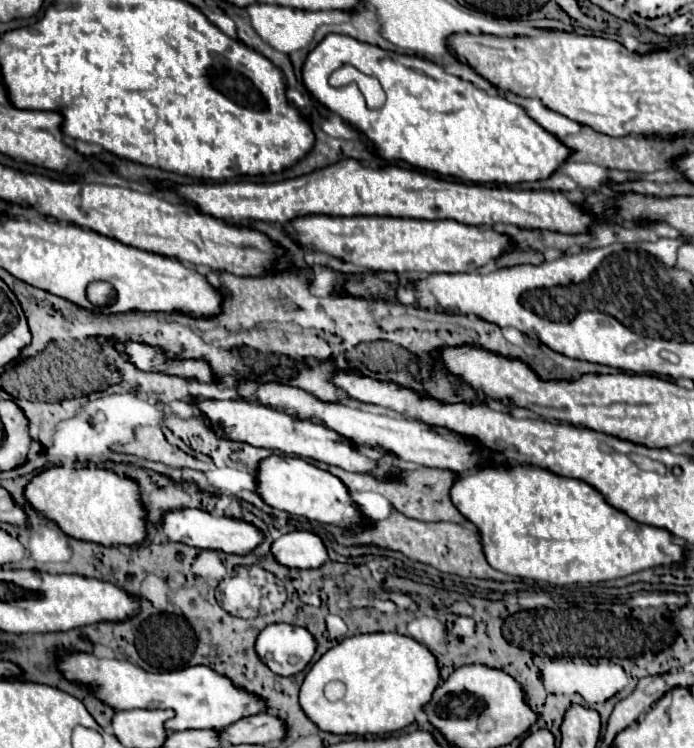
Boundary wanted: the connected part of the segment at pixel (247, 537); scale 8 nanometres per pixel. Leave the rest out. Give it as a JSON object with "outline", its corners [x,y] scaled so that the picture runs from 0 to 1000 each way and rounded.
{"outline":[[[265,679],[265,682],[242,684],[233,695],[233,711],[251,725],[262,725],[280,733],[294,733],[294,735],[317,735],[323,741],[340,741],[340,743],[354,743],[366,738],[380,722],[380,714],[375,711],[375,706],[369,706],[366,701],[354,695],[308,690],[305,684],[285,682],[285,679]]]}

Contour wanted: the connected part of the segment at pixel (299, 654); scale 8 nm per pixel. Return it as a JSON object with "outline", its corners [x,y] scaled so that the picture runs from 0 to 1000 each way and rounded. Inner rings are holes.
{"outline":[[[389,834],[369,856],[369,874],[395,901],[424,904],[444,890],[455,864],[455,853],[435,837]]]}

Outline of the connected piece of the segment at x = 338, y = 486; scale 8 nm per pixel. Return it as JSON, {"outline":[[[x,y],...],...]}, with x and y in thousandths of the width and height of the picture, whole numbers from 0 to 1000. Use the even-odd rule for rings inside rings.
{"outline":[[[392,607],[375,615],[369,628],[369,658],[392,679],[412,682],[444,695],[458,695],[467,701],[504,703],[510,709],[522,706],[522,687],[507,676],[501,652],[476,631],[461,628],[458,623],[412,607]]]}

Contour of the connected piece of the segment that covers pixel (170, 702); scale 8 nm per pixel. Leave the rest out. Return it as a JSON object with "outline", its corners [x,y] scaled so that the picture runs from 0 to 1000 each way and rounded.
{"outline":[[[121,872],[89,877],[84,890],[98,909],[138,917],[141,933],[150,941],[161,944],[164,949],[248,947],[254,957],[242,963],[242,976],[274,976],[274,973],[323,976],[354,957],[366,957],[372,952],[386,949],[386,941],[378,930],[349,917],[340,917],[329,904],[314,901],[300,890],[274,890],[265,896],[216,901],[193,890],[182,880],[138,880],[135,874]]]}

